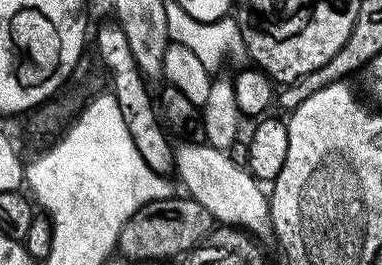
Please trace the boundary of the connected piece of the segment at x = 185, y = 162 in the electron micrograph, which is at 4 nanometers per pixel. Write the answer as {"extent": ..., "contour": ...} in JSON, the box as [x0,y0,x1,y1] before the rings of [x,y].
{"extent":[174,144,271,239],"contour":[[[180,144],[174,150],[174,172],[183,180],[186,196],[197,200],[214,217],[216,222],[227,227],[240,228],[256,239],[271,237],[270,203],[268,194],[251,193],[251,185],[256,181],[242,164],[238,165],[224,150],[209,144]]]}

